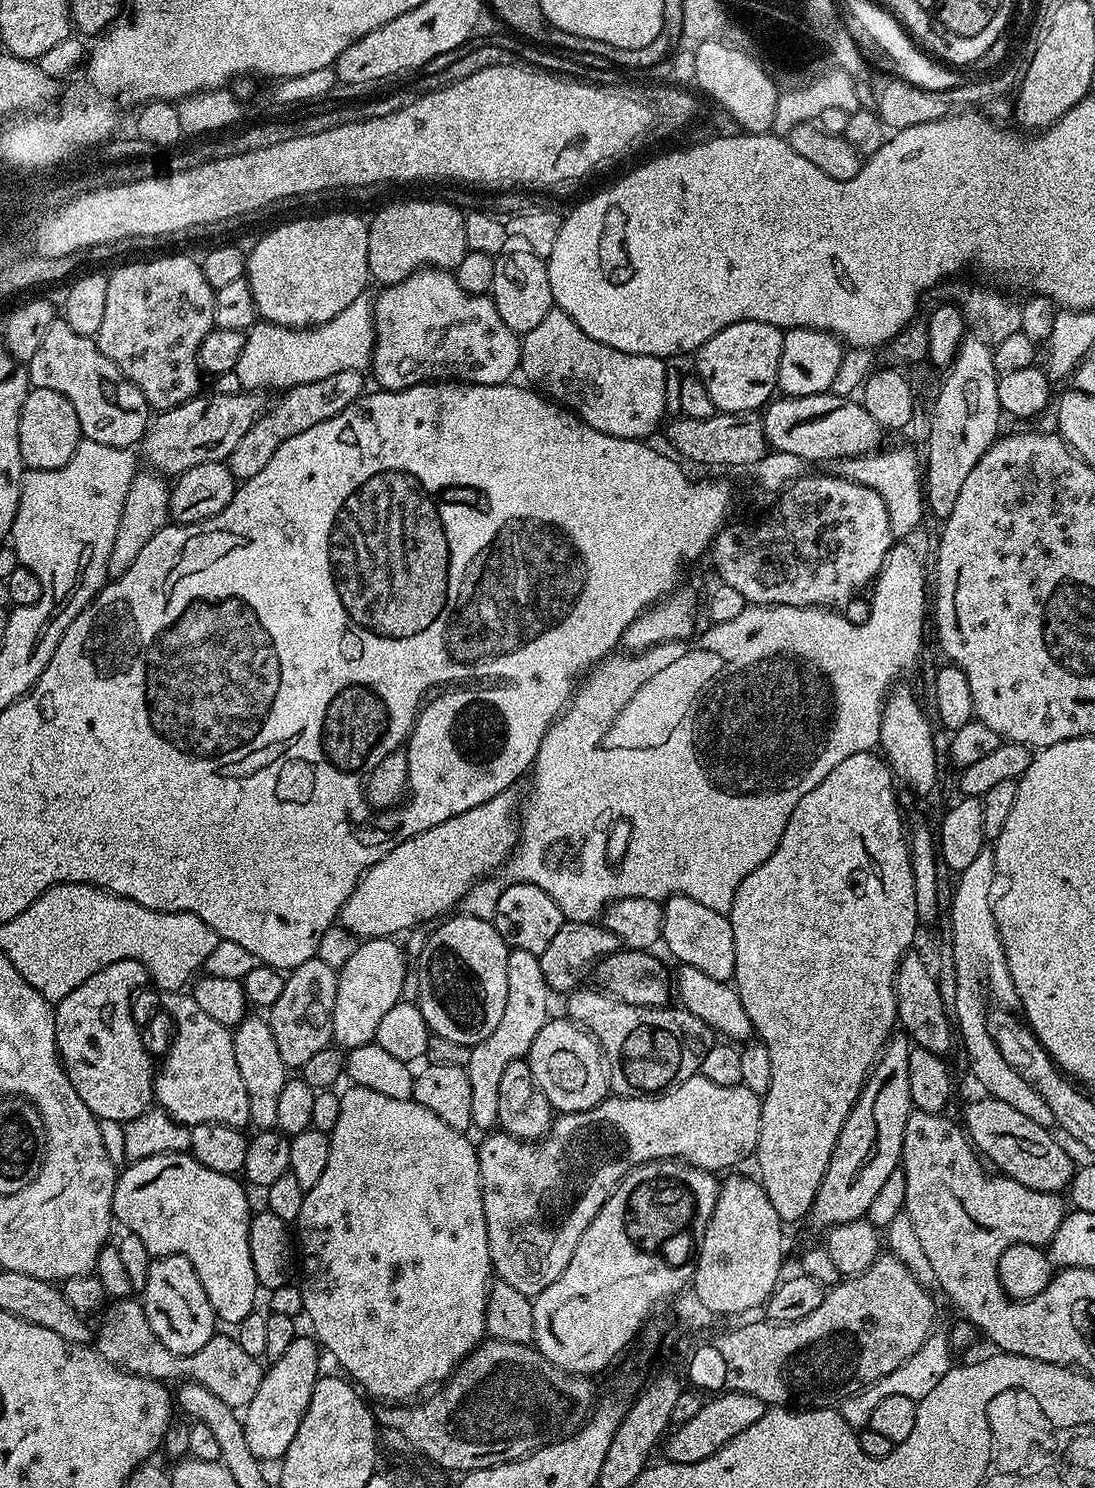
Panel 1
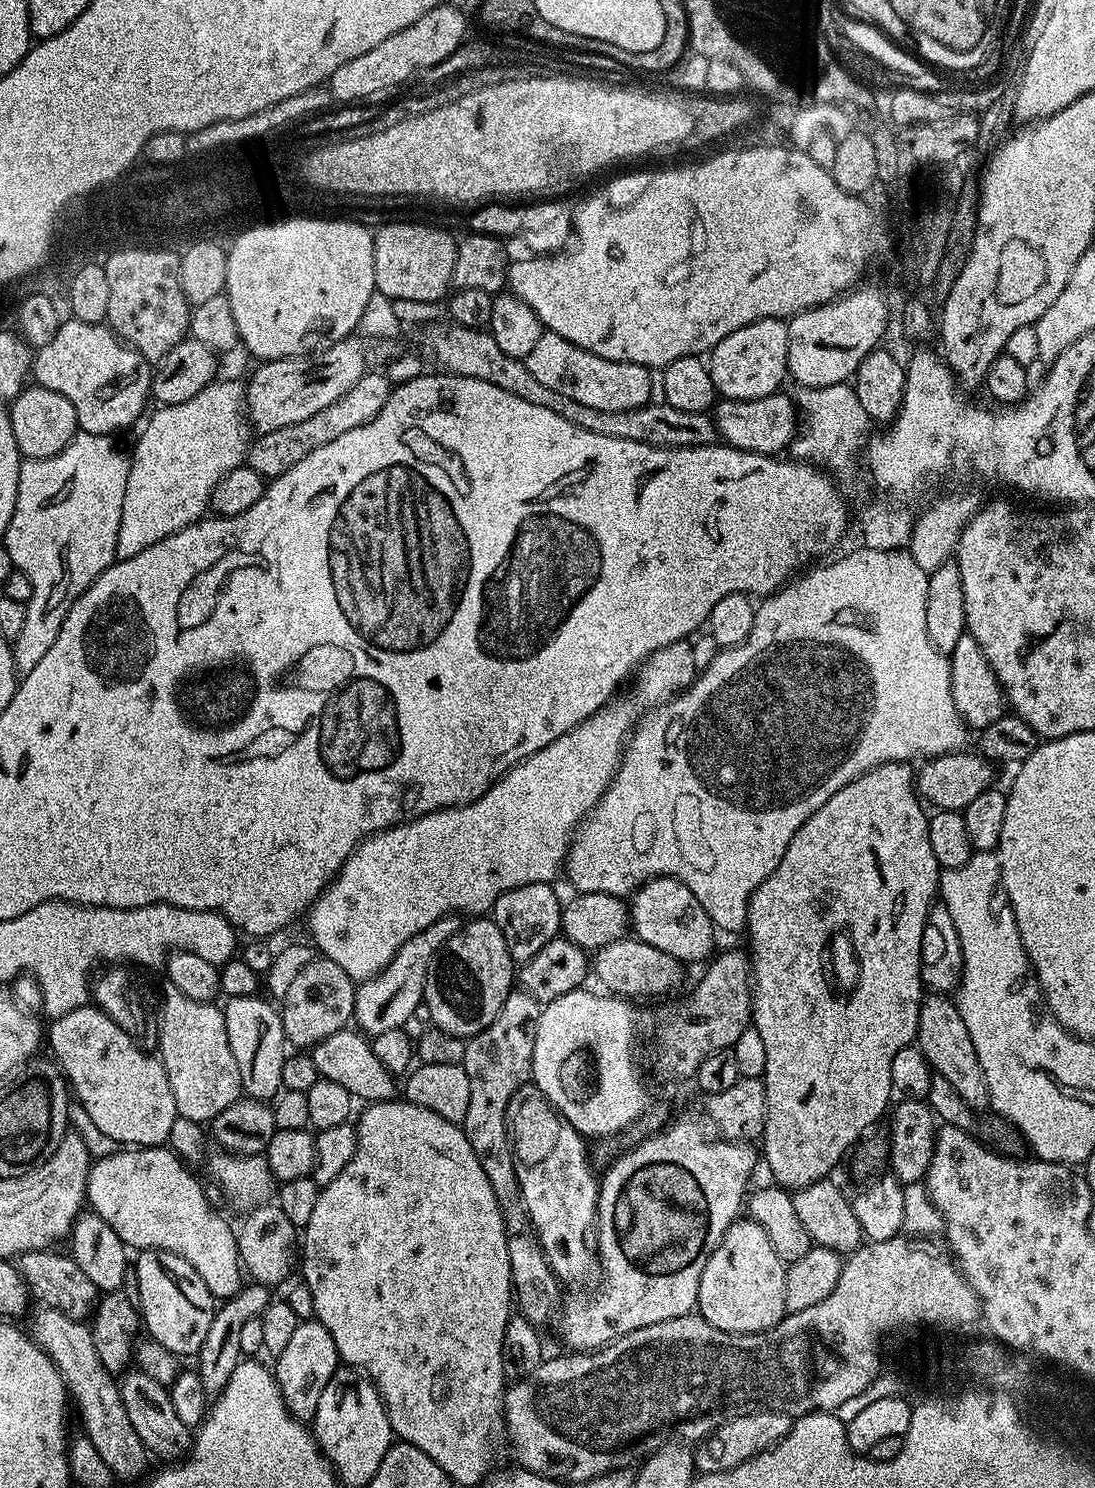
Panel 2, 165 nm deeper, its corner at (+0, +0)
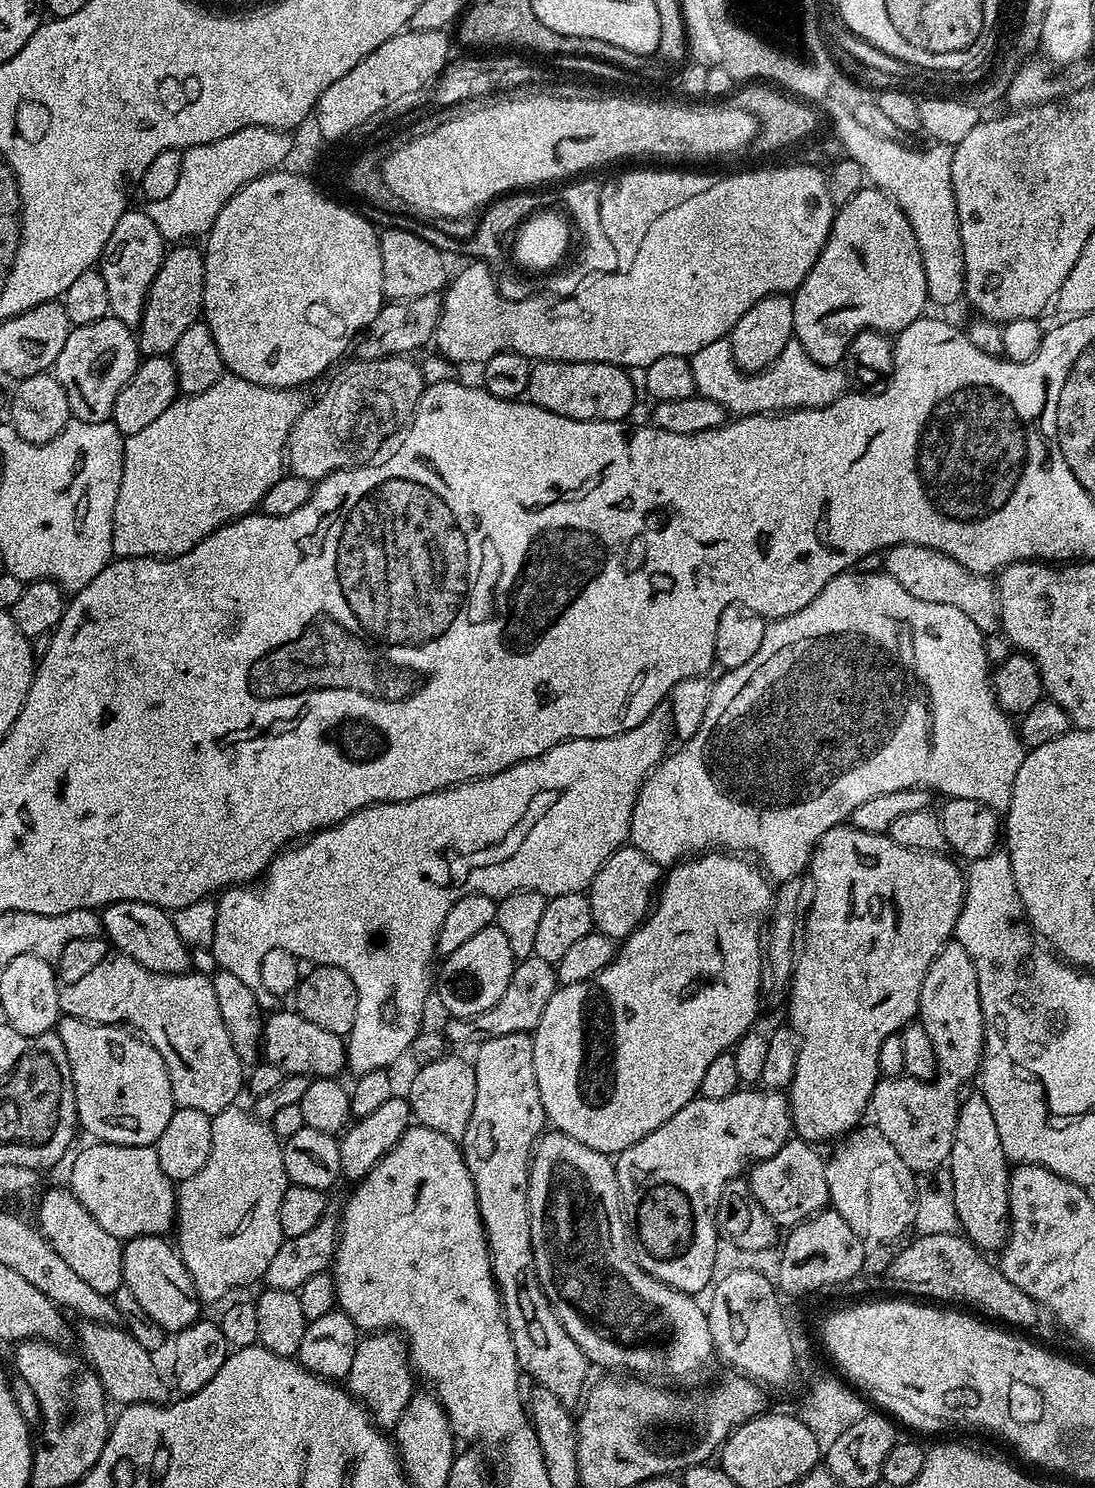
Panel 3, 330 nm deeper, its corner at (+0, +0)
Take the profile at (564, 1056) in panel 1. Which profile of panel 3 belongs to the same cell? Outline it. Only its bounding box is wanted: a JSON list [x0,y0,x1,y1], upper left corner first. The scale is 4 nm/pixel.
[532,850,774,1154]

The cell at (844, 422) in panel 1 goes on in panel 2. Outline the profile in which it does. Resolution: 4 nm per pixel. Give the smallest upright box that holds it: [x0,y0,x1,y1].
[714,394,798,456]

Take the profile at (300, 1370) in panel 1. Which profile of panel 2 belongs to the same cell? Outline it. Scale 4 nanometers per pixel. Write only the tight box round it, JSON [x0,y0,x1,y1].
[274,1318,341,1422]

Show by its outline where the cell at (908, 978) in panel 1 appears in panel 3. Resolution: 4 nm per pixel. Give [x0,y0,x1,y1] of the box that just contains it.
[946,1091,1010,1250]

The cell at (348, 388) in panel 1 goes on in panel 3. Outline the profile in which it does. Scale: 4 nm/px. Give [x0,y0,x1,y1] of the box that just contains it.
[287,356,424,482]

